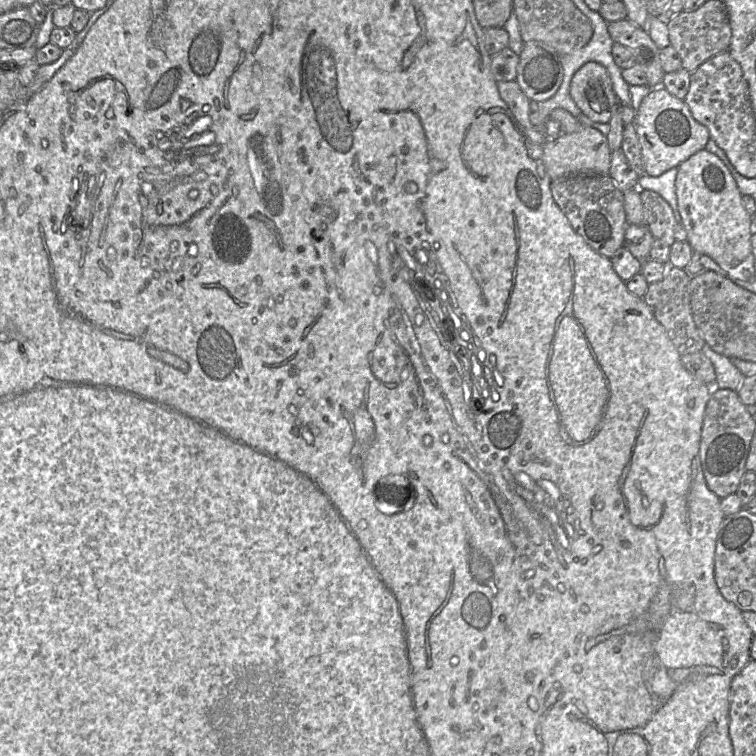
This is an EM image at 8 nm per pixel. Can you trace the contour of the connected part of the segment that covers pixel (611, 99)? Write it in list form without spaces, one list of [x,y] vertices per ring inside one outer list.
[[[587,62],[573,75],[570,95],[590,120],[609,123],[613,107],[618,104],[607,69],[597,62]]]

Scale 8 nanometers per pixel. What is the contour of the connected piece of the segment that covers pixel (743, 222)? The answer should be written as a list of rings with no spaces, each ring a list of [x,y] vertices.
[[[702,149],[677,168],[677,208],[692,250],[707,255],[727,272],[752,259],[752,216],[746,211],[742,194],[724,163],[716,155]]]

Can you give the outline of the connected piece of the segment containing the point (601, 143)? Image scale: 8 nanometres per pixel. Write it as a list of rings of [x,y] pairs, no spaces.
[[[580,124],[578,130],[573,133],[545,141],[543,163],[552,180],[576,175],[608,175],[611,153],[607,136],[595,128]]]

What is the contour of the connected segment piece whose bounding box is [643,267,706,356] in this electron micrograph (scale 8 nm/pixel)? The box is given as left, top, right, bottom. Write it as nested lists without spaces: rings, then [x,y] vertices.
[[[668,267],[664,278],[648,284],[648,289],[643,296],[644,302],[651,308],[655,318],[664,327],[681,356],[700,352],[706,344],[694,322],[690,308],[690,278],[684,269]]]

